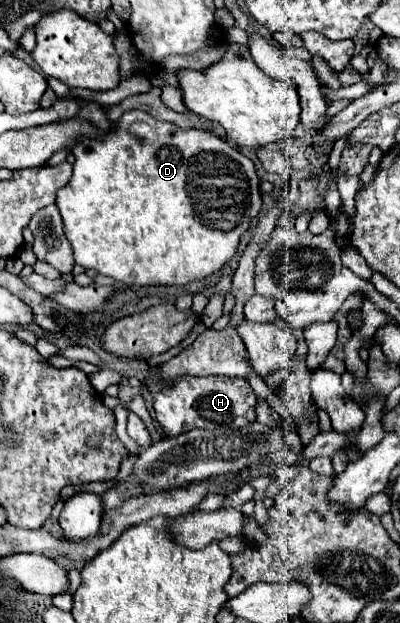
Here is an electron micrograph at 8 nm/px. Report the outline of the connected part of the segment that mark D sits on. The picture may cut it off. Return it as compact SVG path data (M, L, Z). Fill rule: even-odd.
M142 110L126 112L104 138L80 140L72 148L72 154L76 158L74 174L72 174L70 182L64 188L60 188L60 192L56 192L56 206L62 214L64 234L66 234L68 242L72 244L74 260L76 260L76 264L80 264L84 268L94 268L102 276L110 276L126 286L184 286L184 284L202 280L202 278L218 272L236 254L242 232L248 230L250 220L254 216L258 216L258 212L262 208L262 198L260 198L260 190L258 190L260 178L256 176L252 160L246 158L238 148L230 146L226 140L222 140L210 132L194 130L194 128L178 128L176 124L156 120L154 116L150 116Z

